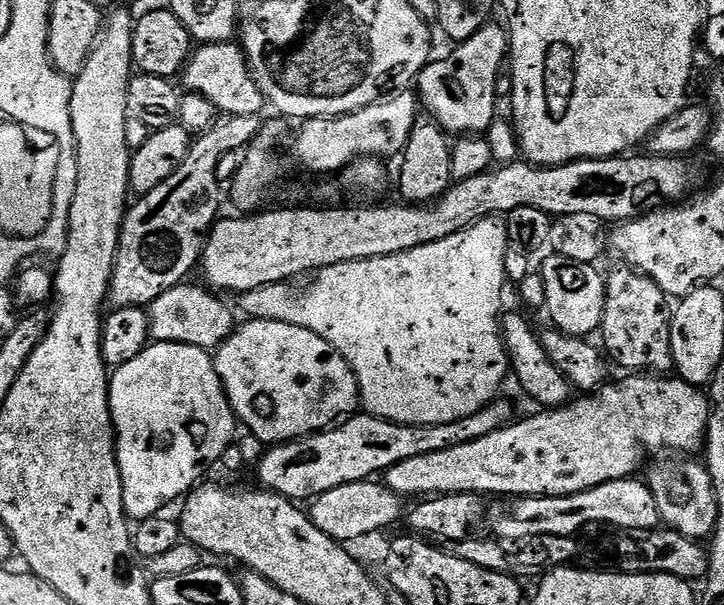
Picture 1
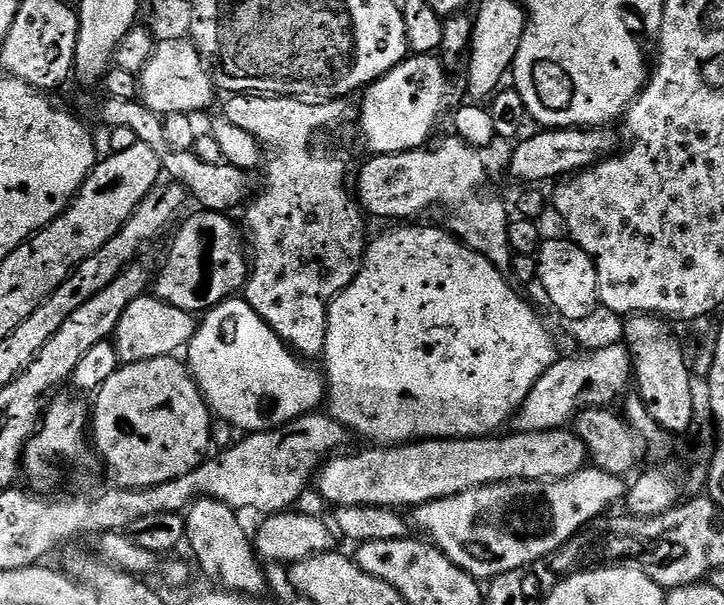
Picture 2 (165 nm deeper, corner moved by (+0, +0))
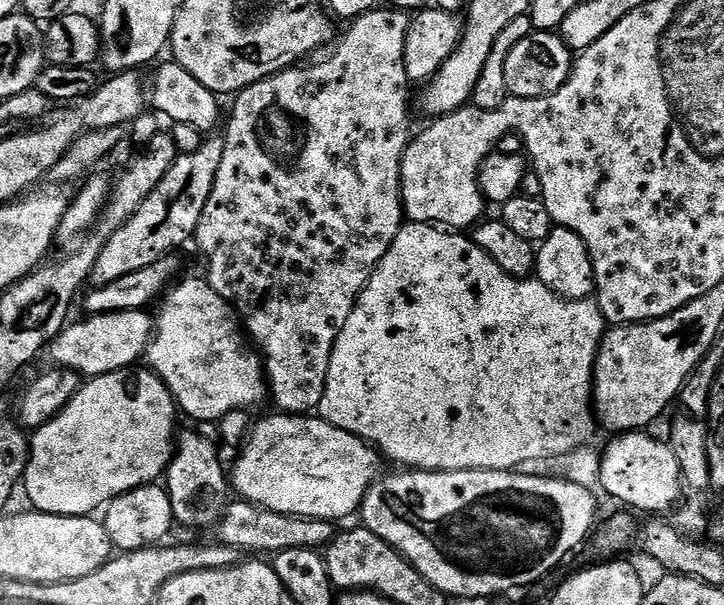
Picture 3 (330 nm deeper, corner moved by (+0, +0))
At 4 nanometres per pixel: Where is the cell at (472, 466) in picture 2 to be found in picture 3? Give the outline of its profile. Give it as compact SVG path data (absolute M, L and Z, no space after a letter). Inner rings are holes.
M275 414L276 416L268 416L265 420L258 419L251 425L250 431L239 449L240 457L236 460L236 465L230 468L230 484L234 489L235 495L242 500L248 500L251 504L262 506L266 510L274 510L278 514L294 514L302 518L318 518L319 520L331 520L333 522L341 522L347 516L356 516L359 513L360 506L364 502L364 496L368 493L371 484L376 483L381 475L380 460L382 456L377 449L373 448L367 440L358 438L354 434L350 434L346 430L342 430L338 426L334 426L330 422L321 420L316 414Z

